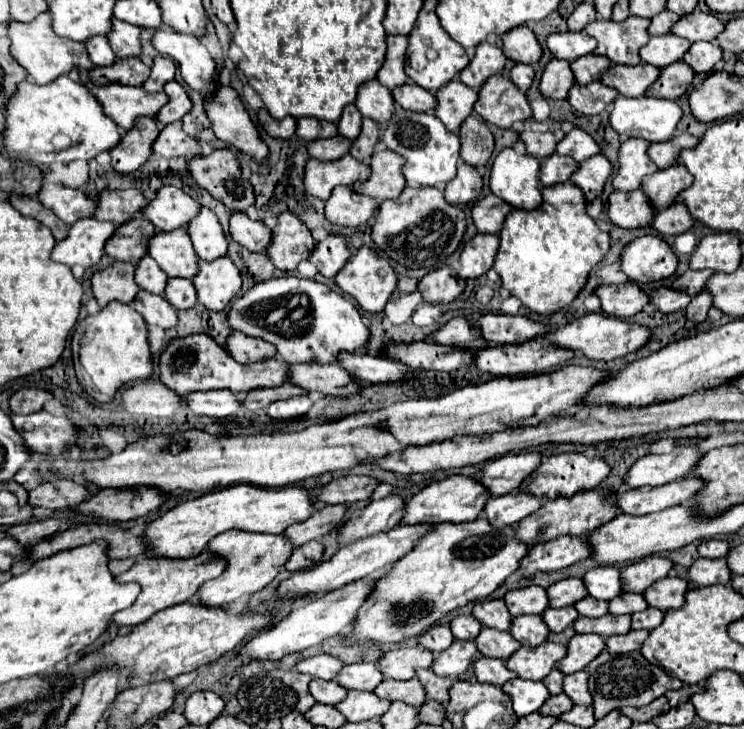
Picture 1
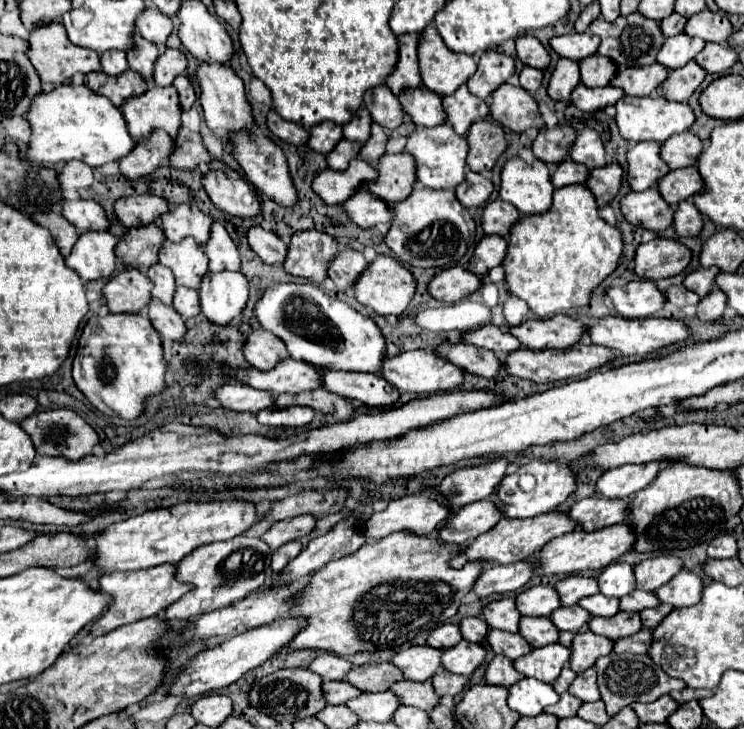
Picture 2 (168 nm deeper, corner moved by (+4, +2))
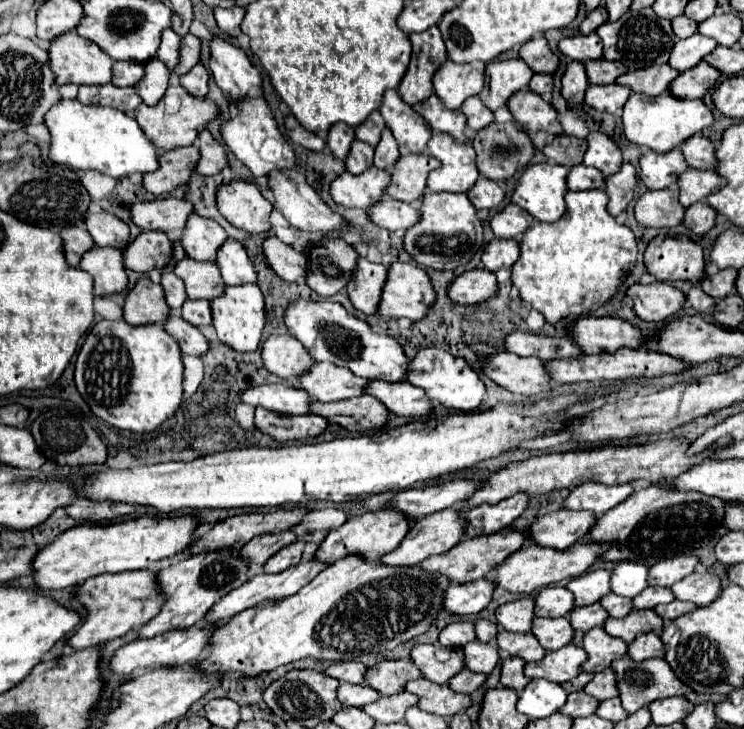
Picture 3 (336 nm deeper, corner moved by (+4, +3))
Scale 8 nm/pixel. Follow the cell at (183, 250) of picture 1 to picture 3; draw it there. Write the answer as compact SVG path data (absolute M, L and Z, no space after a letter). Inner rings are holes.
M185 258L177 262L175 274L185 282L191 300L215 300L225 292L225 282L213 262L193 262Z

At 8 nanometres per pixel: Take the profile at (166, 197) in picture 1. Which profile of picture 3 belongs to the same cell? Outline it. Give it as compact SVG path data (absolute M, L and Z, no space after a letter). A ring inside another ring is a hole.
M193 214L189 226L183 230L183 248L189 258L199 262L215 262L217 250L227 240L225 230L215 222Z

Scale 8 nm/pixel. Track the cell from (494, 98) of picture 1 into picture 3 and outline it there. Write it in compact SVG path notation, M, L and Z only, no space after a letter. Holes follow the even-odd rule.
M521 90L521 94L515 94L513 100L509 100L509 110L527 132L543 130L553 136L563 134L563 126L557 120L557 110L531 90Z

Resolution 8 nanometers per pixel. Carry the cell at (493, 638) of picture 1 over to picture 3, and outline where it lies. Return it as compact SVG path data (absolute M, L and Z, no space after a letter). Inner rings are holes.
M501 630L501 634L497 636L497 646L511 656L523 658L525 662L537 662L547 654L533 634L521 634L521 632Z

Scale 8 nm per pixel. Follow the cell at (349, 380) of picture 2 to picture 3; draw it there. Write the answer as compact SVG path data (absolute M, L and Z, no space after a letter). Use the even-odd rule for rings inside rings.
M369 382L369 390L365 392L385 402L389 412L397 416L429 416L435 410L435 404L425 396L425 390L409 382Z

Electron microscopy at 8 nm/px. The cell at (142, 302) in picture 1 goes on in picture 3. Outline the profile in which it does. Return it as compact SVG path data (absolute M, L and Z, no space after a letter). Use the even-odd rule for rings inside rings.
M171 316L169 322L165 322L165 330L169 330L173 338L177 338L177 344L181 346L183 354L203 356L209 350L209 342L201 334L201 330L195 326L189 326L189 322L185 322L183 318Z

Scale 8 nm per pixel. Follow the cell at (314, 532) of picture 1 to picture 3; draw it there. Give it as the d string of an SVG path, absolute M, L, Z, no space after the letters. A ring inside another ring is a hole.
M285 530L281 534L263 534L253 538L253 542L249 542L243 550L241 550L241 558L251 566L251 564L265 564L275 552L279 552L283 546L291 544L293 540L297 540L297 536L293 534L293 530Z

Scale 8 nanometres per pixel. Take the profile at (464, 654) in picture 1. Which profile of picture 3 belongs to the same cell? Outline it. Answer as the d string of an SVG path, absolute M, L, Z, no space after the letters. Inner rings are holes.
M479 640L465 646L465 668L473 672L489 674L499 662L499 648L493 644L483 644Z

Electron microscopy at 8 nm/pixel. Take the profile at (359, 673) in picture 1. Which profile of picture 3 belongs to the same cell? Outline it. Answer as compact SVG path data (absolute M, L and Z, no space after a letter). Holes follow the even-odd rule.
M383 660L377 666L369 668L365 684L373 686L381 696L393 696L401 692L409 680L417 678L421 678L421 672L413 662Z

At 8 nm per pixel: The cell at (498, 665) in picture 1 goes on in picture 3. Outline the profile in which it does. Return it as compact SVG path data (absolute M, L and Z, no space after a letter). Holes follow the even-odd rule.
M505 656L503 668L501 668L501 686L511 688L515 692L523 692L523 688L531 682L523 674L523 666L525 666L525 660L515 658L515 656Z

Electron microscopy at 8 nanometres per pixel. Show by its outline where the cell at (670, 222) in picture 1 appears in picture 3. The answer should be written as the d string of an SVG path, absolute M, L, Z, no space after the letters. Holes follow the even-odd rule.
M697 202L697 204L687 208L683 224L693 234L703 236L703 234L707 234L715 226L715 218L717 218L715 208L711 208L707 202Z

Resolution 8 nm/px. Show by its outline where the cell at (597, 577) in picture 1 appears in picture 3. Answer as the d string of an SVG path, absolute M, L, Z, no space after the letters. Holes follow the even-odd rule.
M619 562L613 568L613 592L627 598L635 598L649 586L647 574L649 574L649 568L645 568L645 564Z

